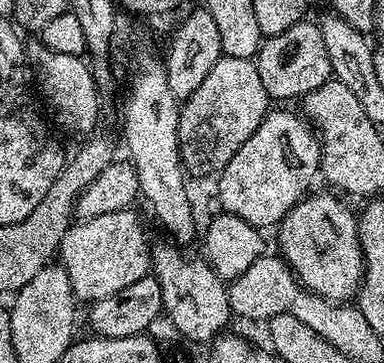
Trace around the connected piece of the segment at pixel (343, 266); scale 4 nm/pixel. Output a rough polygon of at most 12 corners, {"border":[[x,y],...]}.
{"border":[[310,193],[276,231],[280,257],[332,302],[365,274],[358,215]]}

